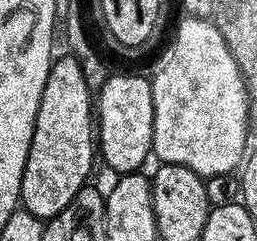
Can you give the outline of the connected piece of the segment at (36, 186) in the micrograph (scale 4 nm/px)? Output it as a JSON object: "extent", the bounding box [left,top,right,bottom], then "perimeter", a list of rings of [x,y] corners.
{"extent":[19,52,94,220],"perimeter":[[[71,52],[57,57],[46,76],[46,88],[36,107],[36,127],[30,136],[26,168],[22,172],[19,205],[41,220],[58,216],[85,189],[84,181],[92,170],[94,158],[94,91],[87,87],[79,59]]]}

